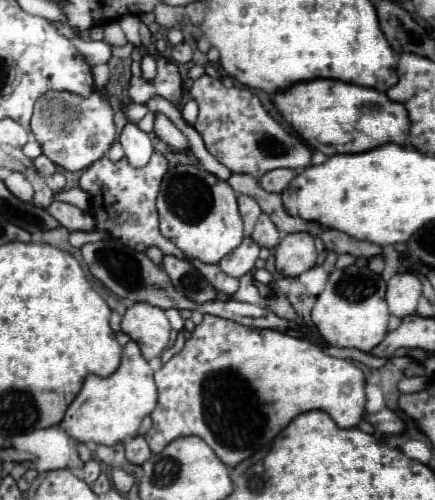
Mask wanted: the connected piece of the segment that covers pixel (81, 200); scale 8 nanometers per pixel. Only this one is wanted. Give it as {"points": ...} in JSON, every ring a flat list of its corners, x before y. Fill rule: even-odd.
{"points":[[65,189,65,191,59,191,55,193,55,199,57,201,65,201,65,203,71,203,83,211,87,211,87,205,89,205,89,197,87,193,83,193,83,189]]}

